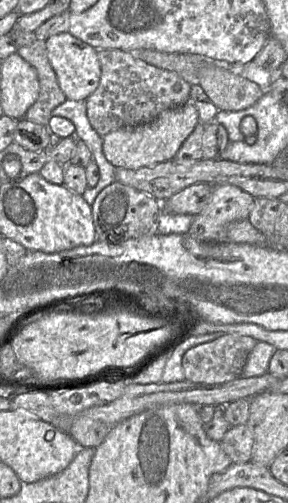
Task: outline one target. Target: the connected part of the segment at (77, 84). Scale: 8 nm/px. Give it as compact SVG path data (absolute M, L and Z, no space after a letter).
M69 31L47 38L46 47L49 62L65 96L71 100L86 100L96 90L101 78L98 50Z

